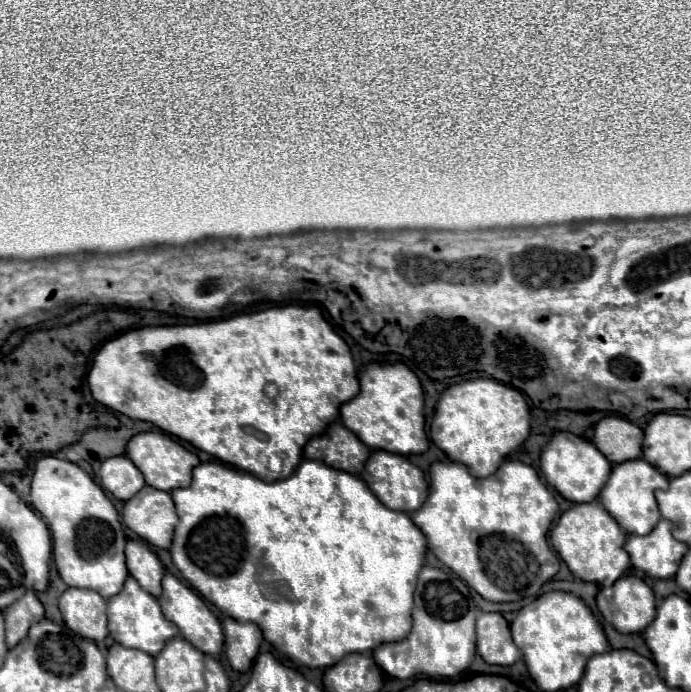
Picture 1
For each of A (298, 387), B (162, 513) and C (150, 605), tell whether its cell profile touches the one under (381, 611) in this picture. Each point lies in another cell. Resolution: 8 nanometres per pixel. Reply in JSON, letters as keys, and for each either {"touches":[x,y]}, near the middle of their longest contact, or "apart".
{"A":{"touches":[256,475]},"B":{"touches":[177,517]},"C":"apart"}

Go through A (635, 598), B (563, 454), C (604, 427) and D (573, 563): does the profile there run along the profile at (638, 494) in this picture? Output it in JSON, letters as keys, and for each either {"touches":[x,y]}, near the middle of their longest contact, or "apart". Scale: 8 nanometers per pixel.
{"A":"apart","B":{"touches":[604,481]},"C":{"touches":[627,460]},"D":{"touches":[611,516]}}

